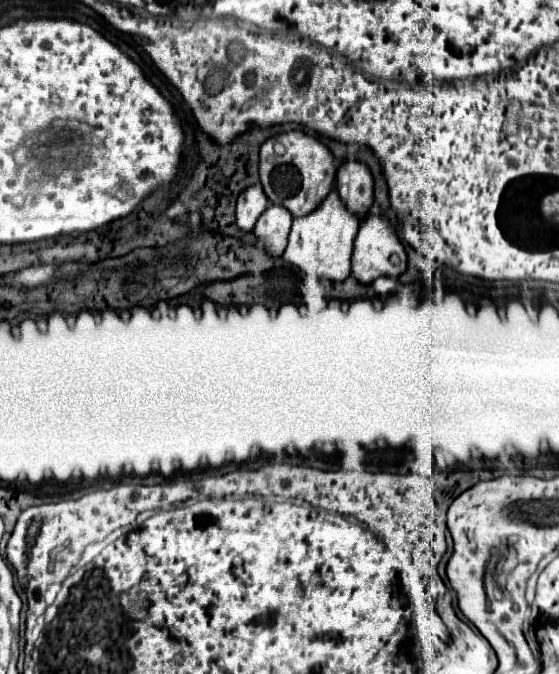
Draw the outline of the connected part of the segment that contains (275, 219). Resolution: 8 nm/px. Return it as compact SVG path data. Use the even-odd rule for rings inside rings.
M269 206L255 224L257 246L271 258L283 256L291 230L291 214L281 206Z

